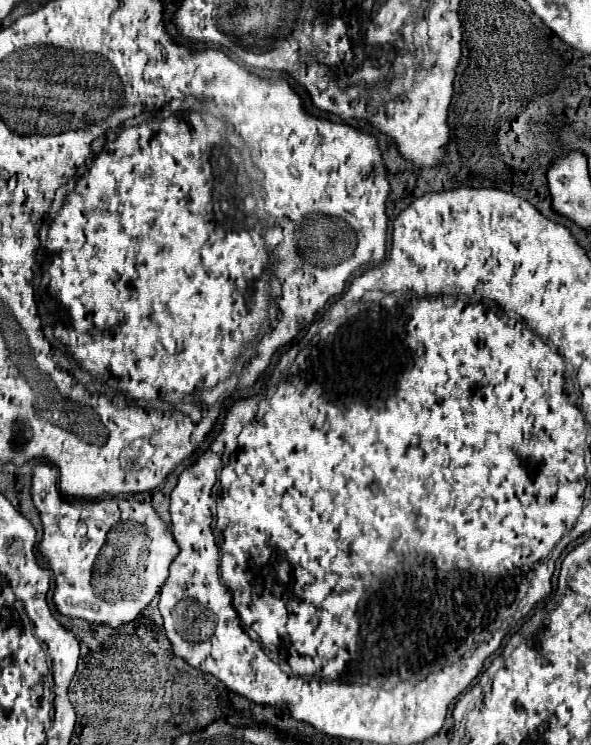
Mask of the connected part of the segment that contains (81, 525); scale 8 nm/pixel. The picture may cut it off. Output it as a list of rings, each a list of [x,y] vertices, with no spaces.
[[[50,463],[37,464],[31,476],[31,498],[35,508],[39,510],[43,524],[39,552],[55,574],[53,604],[59,614],[69,618],[81,618],[89,624],[107,624],[111,628],[129,624],[149,606],[149,602],[167,580],[169,564],[179,552],[171,530],[147,502],[139,502],[135,498],[111,496],[98,500],[90,499],[90,502],[65,500],[57,488],[58,476],[57,468]]]

